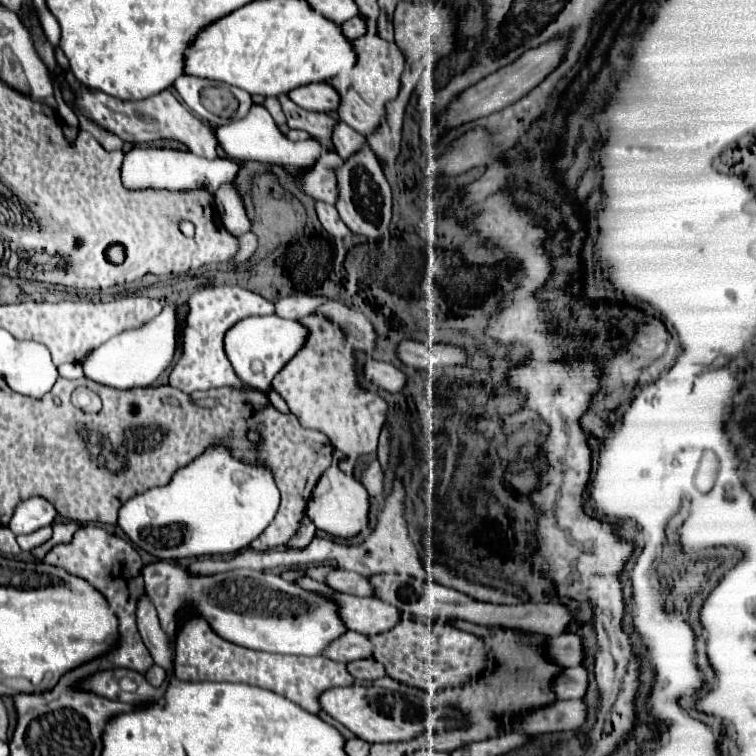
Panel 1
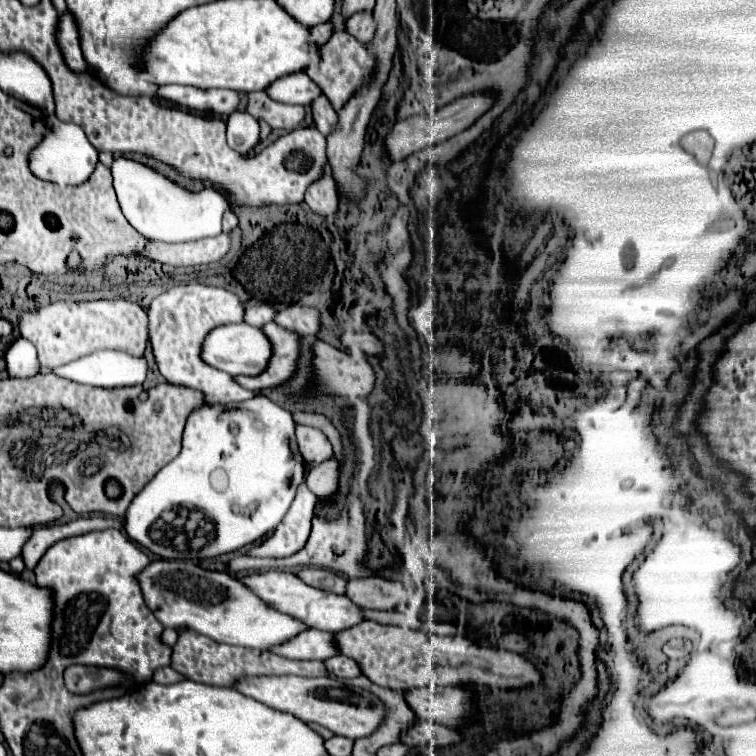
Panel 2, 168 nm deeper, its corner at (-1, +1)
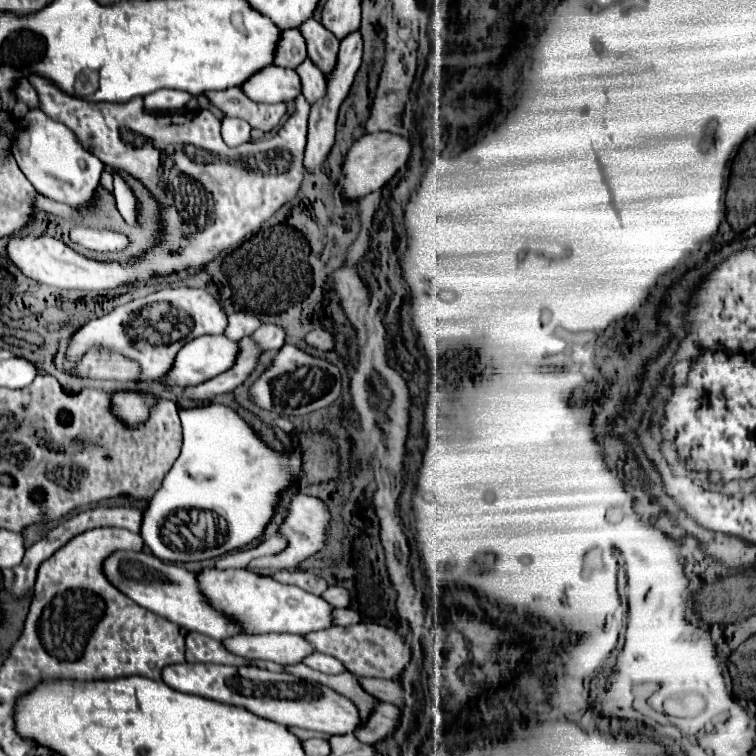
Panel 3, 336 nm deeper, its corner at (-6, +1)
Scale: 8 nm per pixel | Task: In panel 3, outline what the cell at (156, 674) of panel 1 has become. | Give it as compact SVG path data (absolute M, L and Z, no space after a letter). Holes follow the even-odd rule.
M172 664L162 670L162 680L180 692L204 696L210 700L242 706L256 716L274 720L284 726L298 726L326 734L350 734L360 726L360 712L352 700L332 692L322 684L300 680L292 674L268 672L254 666L220 666L220 664Z

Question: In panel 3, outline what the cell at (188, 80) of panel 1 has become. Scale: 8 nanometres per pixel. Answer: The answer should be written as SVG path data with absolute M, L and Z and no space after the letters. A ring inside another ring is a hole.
M158 90L152 92L148 96L144 96L144 106L148 112L168 112L168 110L182 110L194 96L190 92L182 92L182 90Z

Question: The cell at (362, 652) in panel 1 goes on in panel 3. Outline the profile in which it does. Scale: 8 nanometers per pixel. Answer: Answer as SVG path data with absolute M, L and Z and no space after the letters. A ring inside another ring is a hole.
M270 632L270 634L256 634L256 636L250 636L250 634L240 634L240 636L234 636L230 640L224 640L226 648L234 654L240 654L244 658L260 658L260 660L272 660L272 662L278 662L278 664L300 664L304 660L304 656L310 656L312 652L312 646L304 640L304 636L298 636L298 634L276 634L276 632Z

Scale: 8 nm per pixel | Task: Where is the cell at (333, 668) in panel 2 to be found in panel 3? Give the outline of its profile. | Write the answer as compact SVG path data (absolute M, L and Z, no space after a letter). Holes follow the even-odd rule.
M314 652L314 654L306 656L304 664L314 668L314 670L320 670L324 674L342 674L342 672L346 672L346 668L344 668L344 664L340 664L340 660L336 660L332 656L326 656L326 654L320 654L320 652Z

